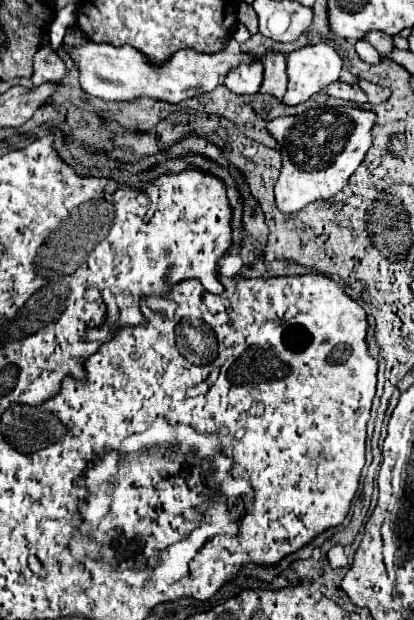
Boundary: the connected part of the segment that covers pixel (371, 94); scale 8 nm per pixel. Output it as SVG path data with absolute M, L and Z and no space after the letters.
M360 80L358 86L366 92L370 104L380 104L380 102L384 102L384 98L390 98L390 94L392 94L390 88L384 88L384 86L374 84L374 82L370 82L370 80Z

